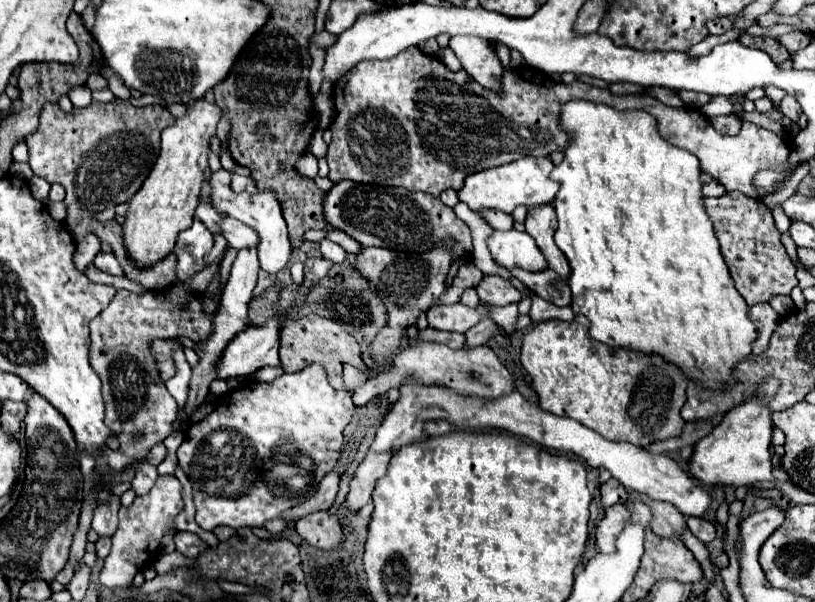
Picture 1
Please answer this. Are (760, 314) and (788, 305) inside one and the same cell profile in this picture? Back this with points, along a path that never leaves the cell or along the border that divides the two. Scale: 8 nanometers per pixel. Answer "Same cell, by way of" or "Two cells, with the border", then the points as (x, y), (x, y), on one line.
Two cells, with the border (769, 302), (770, 305), (776, 310), (778, 315), (780, 315), (781, 318)

